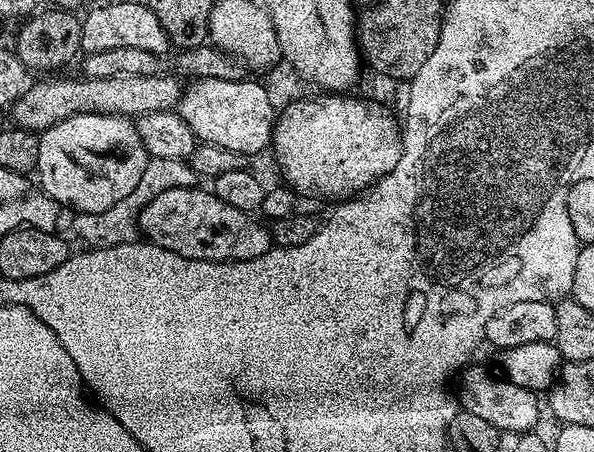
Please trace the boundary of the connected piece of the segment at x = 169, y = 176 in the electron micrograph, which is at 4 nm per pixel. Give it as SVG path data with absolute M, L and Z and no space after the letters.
M168 157L147 158L144 165L144 174L128 197L116 201L112 209L104 209L104 213L92 213L91 215L75 214L74 231L83 239L87 248L111 247L121 243L137 243L140 239L140 228L138 226L138 215L152 201L152 197L160 197L168 189L188 189L197 187L200 176L190 168L189 162L184 159L169 159Z

